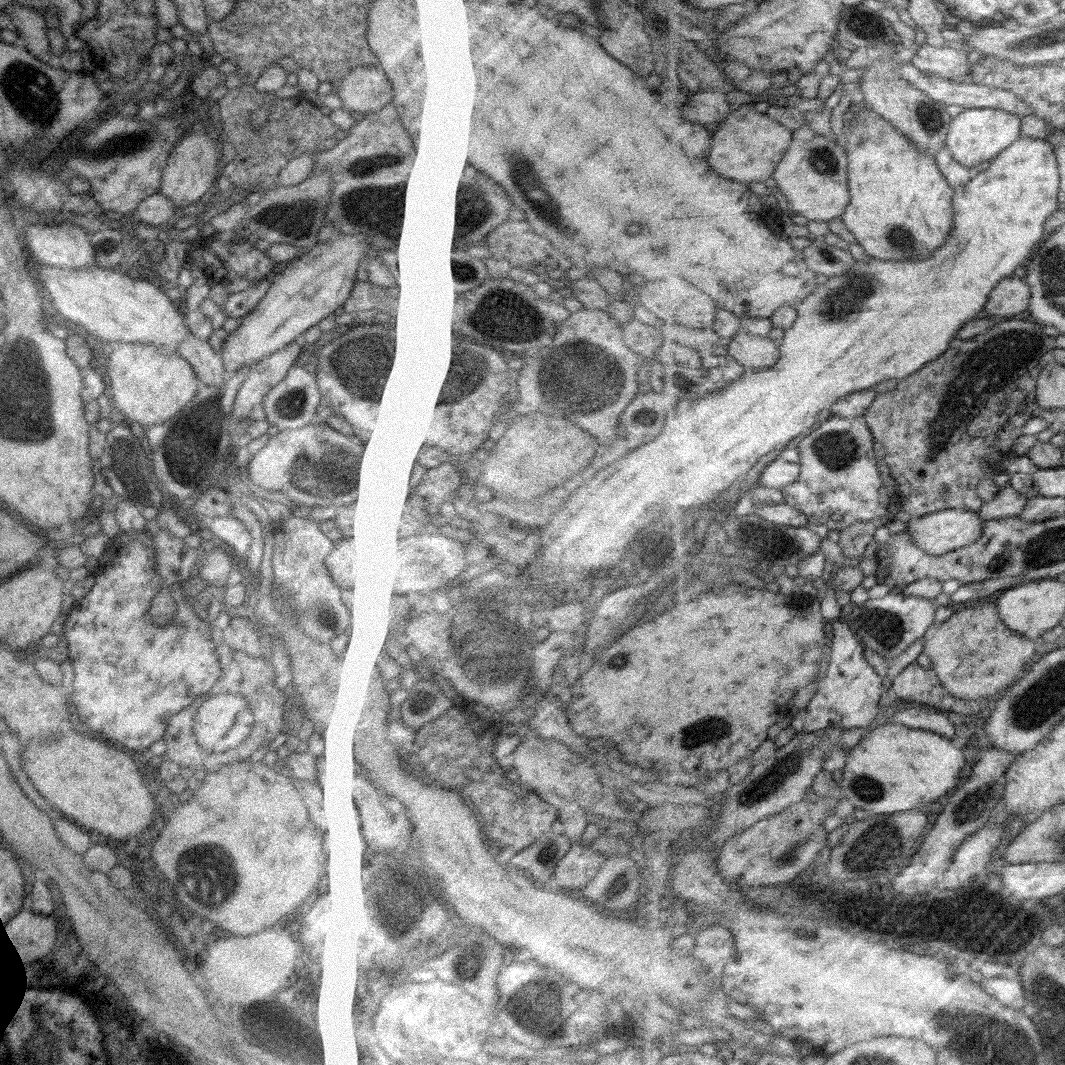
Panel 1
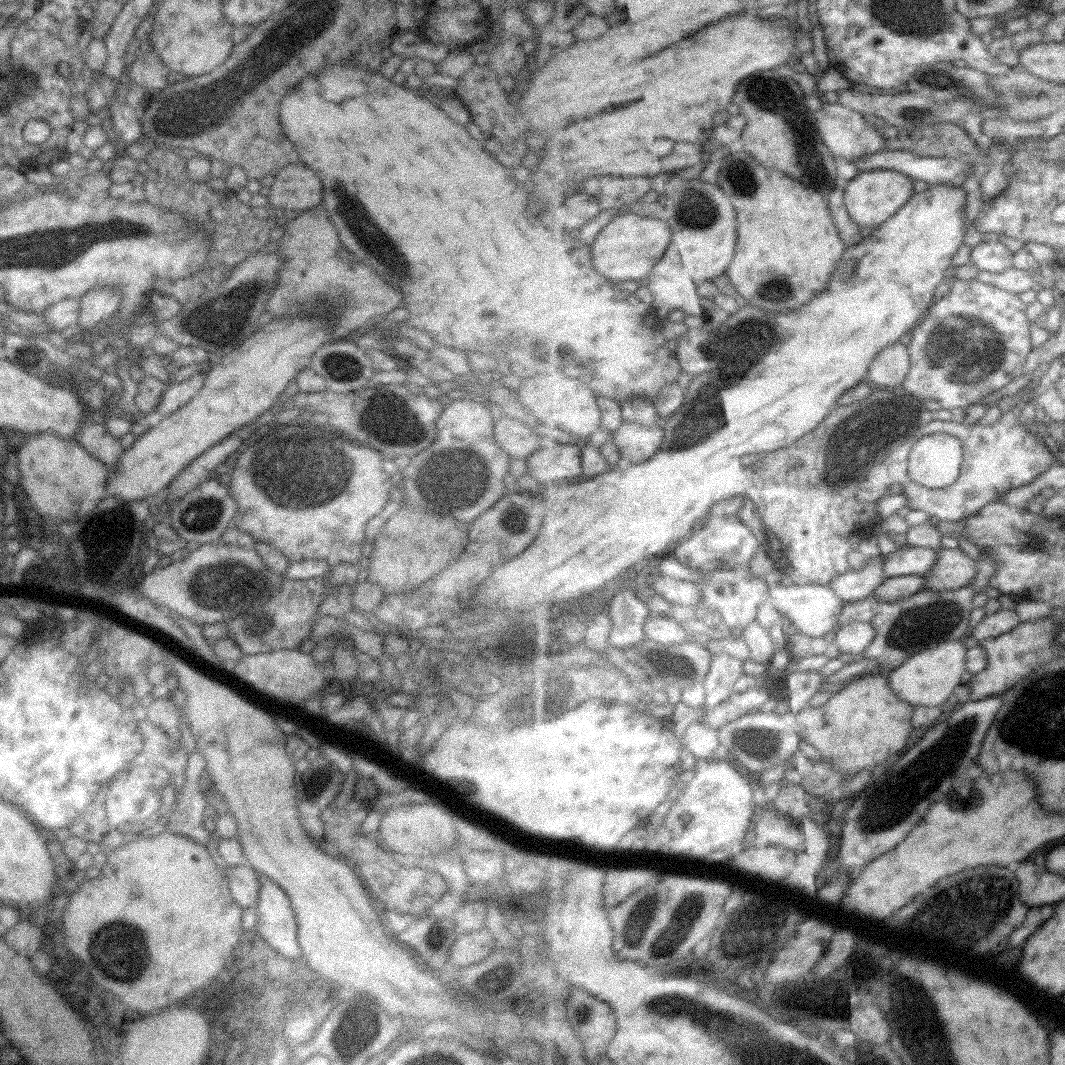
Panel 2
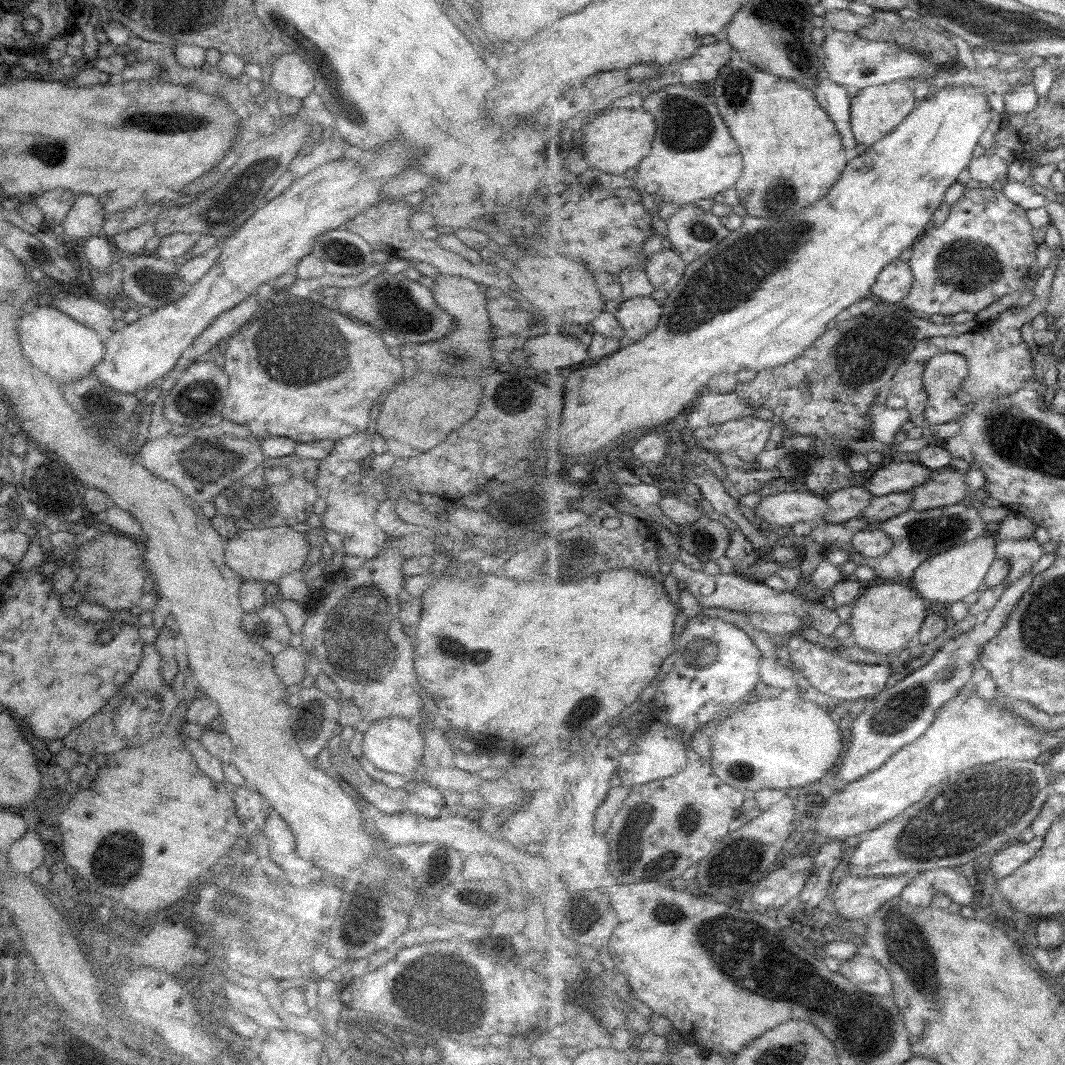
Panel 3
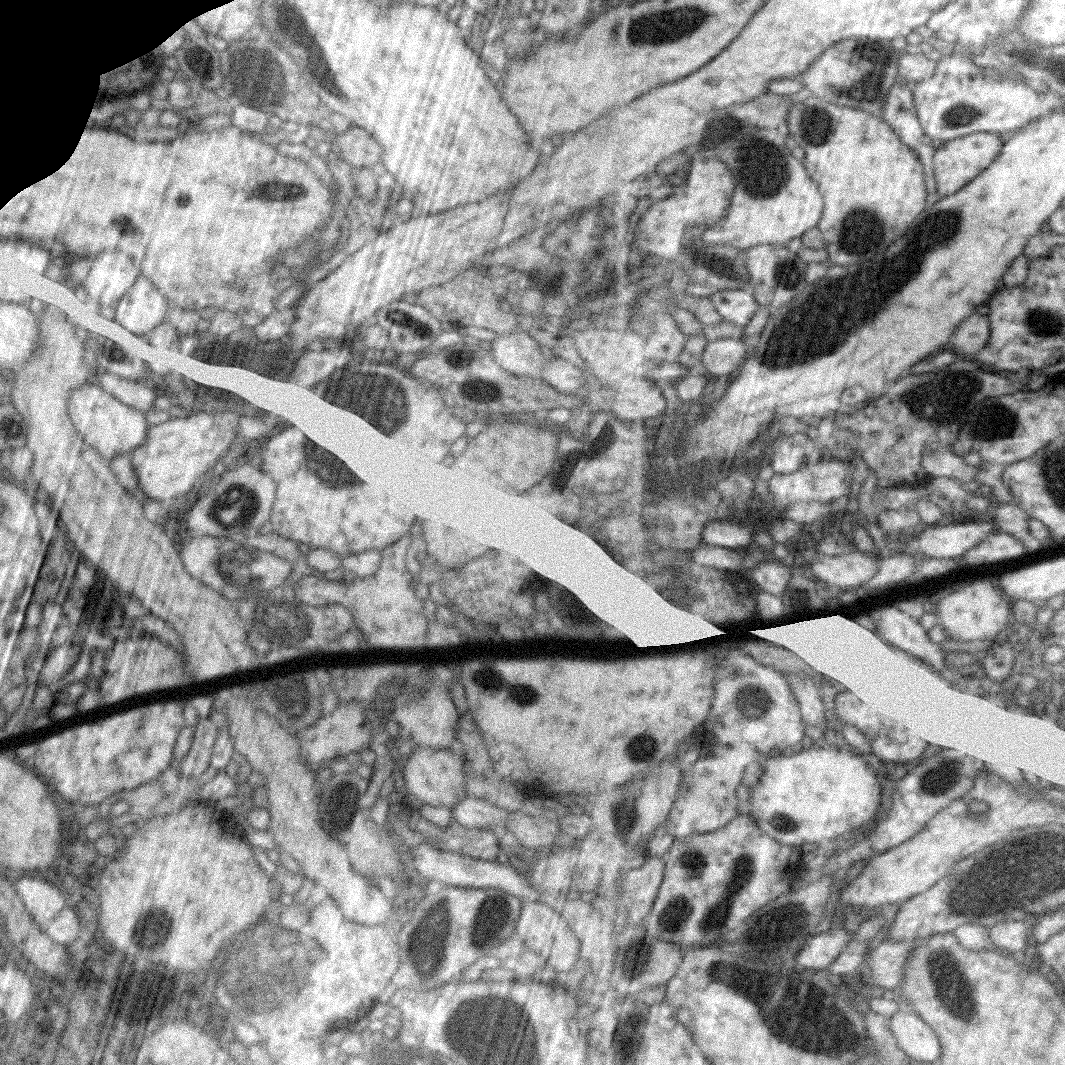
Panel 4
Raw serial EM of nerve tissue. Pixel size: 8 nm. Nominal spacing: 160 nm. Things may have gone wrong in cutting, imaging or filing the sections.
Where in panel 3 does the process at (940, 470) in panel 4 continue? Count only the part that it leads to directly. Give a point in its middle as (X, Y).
(887, 422)

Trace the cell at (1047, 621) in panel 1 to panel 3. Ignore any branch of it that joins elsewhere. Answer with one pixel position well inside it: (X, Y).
(952, 576)

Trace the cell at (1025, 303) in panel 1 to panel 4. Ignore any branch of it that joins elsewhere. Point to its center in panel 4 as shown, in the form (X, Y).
(973, 335)

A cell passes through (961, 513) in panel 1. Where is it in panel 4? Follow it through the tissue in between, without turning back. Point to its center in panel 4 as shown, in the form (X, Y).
(852, 571)

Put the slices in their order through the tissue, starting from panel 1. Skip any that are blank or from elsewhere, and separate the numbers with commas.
1, 2, 3, 4

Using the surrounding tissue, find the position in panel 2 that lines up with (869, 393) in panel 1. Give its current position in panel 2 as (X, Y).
(748, 461)

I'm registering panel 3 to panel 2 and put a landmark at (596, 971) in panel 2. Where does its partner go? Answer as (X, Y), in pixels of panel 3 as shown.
(599, 880)

